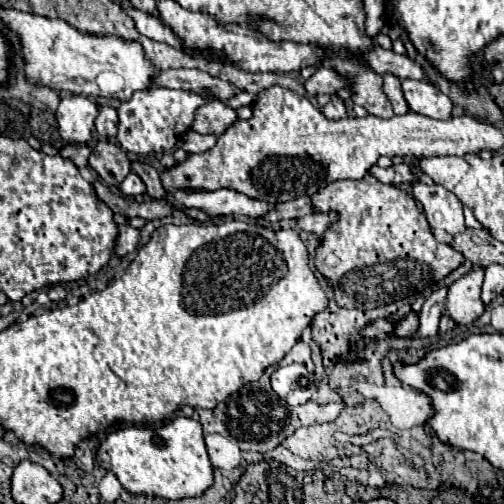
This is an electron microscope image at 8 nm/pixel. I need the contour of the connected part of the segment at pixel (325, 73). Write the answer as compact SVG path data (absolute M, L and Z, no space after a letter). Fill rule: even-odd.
M318 67L318 71L304 83L304 89L308 95L318 95L318 93L336 93L336 89L344 89L348 85L346 79L342 79L334 70L326 67Z

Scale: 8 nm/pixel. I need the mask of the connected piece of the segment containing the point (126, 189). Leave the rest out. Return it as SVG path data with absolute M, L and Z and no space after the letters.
M130 173L122 183L120 183L120 191L128 197L134 197L134 195L142 195L146 189L144 189L144 183L140 181L140 177L136 173Z

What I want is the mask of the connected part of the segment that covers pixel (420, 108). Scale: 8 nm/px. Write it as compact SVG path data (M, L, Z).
M406 79L402 81L402 91L408 101L408 107L414 113L432 117L432 119L448 119L452 117L452 101L434 85L426 81L414 81Z

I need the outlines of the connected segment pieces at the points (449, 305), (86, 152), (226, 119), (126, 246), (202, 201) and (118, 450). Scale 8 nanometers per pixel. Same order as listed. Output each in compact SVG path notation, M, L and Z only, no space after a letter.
M476 267L454 285L450 285L444 315L450 317L456 325L470 325L484 313L484 303L480 301L482 279L484 269Z
M68 143L60 149L60 153L64 157L70 157L74 161L76 167L86 167L88 165L88 157L90 157L90 147L88 145L78 145L78 143Z
M208 101L208 105L202 105L196 111L192 129L198 133L212 133L222 135L228 127L232 127L238 121L238 115L234 109L228 109L224 101Z
M120 225L120 235L116 243L116 255L128 255L136 249L140 241L140 229L134 229L130 225Z
M218 189L212 193L204 191L174 191L172 203L178 207L198 207L210 215L246 215L246 217L260 217L264 215L272 205L262 203L258 199L250 199L242 193L236 193L232 189Z
M176 417L160 429L126 427L106 437L96 453L98 465L112 471L132 495L162 497L170 501L200 497L214 483L212 463L206 453L202 425L190 417Z

